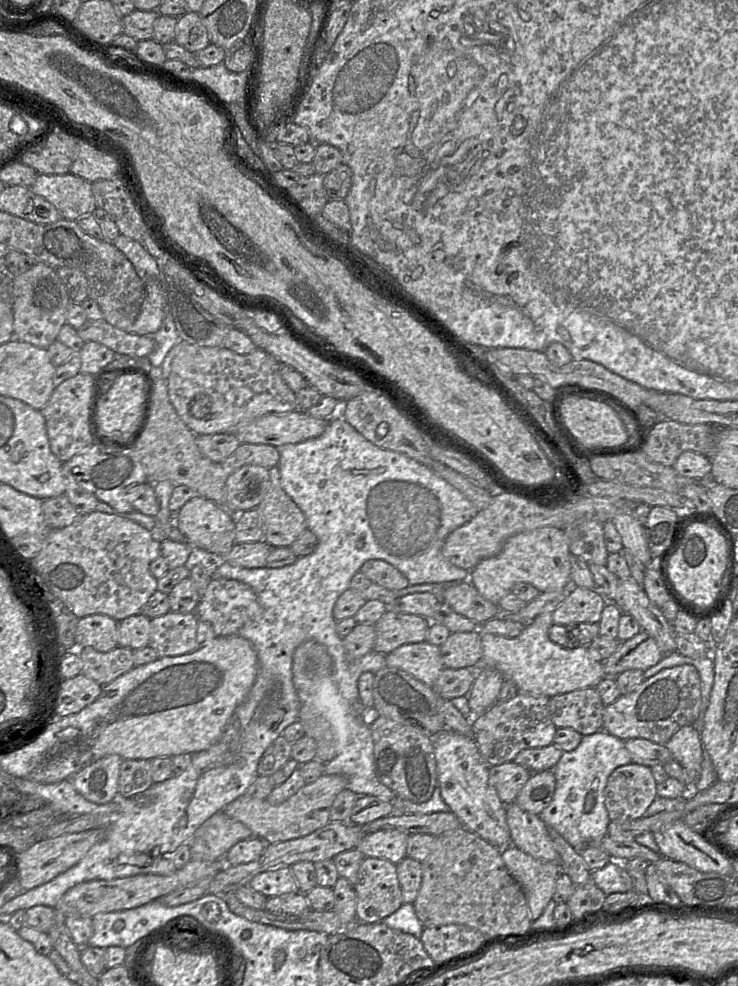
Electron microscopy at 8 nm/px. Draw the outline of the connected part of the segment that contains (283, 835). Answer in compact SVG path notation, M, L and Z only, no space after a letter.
M324 773L279 805L271 805L266 799L256 799L244 794L229 803L222 812L247 826L254 837L267 844L275 844L306 836L329 823L331 805L337 794L346 789L346 786L347 781L343 776Z

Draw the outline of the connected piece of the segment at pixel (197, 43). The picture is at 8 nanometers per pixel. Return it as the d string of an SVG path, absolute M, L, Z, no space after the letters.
M186 12L177 19L175 42L192 53L198 53L210 44L199 13Z

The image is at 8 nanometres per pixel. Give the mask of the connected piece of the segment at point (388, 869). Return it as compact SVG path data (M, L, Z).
M365 857L354 890L358 922L380 922L403 904L396 864L386 859Z

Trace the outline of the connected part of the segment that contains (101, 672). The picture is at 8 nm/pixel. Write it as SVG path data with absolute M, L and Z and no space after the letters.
M122 646L108 652L91 647L78 647L83 661L82 674L105 686L134 667L134 650Z

